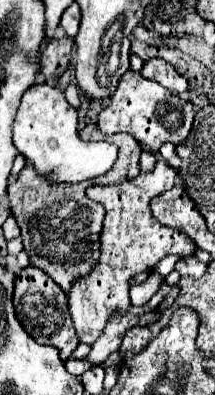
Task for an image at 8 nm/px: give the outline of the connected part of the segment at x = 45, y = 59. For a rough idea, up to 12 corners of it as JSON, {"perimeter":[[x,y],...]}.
{"perimeter":[[49,40],[39,58],[45,78],[61,76],[69,66],[71,40]]}

